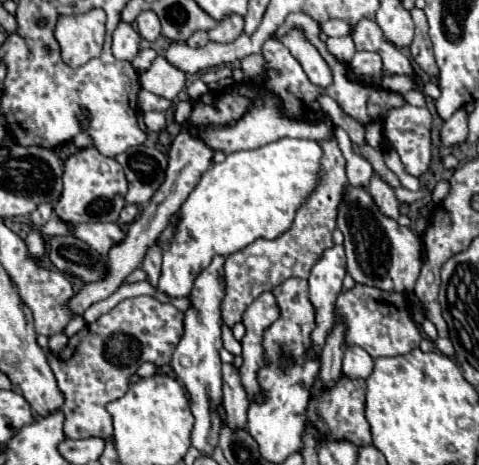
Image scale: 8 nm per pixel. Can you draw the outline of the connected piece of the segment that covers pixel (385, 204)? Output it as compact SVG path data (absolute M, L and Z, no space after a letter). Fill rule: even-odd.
M375 173L369 185L369 195L373 197L373 203L377 205L377 209L391 219L399 217L399 201L395 197L395 191Z

